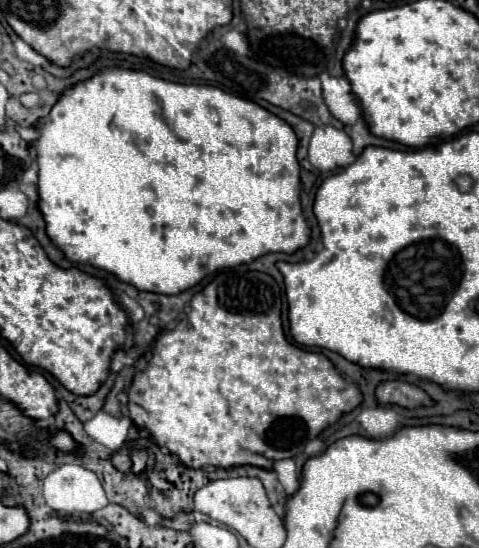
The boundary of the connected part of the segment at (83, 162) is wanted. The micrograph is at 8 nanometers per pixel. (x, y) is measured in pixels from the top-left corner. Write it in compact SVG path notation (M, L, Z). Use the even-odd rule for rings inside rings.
M105 67L105 69L99 69L99 71L97 71L97 73L95 73L95 75L93 75L93 77L89 77L89 79L85 79L85 81L81 81L81 83L77 83L77 85L73 85L73 87L69 87L69 89L65 89L65 91L63 91L63 93L61 93L61 95L59 95L59 99L57 99L57 103L55 103L55 105L53 105L53 109L51 109L51 113L49 113L49 115L47 115L47 117L43 117L43 119L39 119L39 121L37 121L37 125L35 125L35 129L37 129L37 131L39 131L39 137L37 137L37 139L35 139L35 141L31 141L31 147L35 147L35 151L37 151L37 167L39 167L39 181L37 181L37 191L39 191L39 203L37 203L37 207L39 207L39 211L41 211L41 215L43 215L43 219L45 219L45 225L47 225L47 227L45 227L45 231L47 231L47 235L49 235L49 239L51 239L51 243L53 243L53 245L55 245L55 247L59 247L59 249L61 249L61 251L63 251L63 255L65 255L65 259L69 259L69 261L75 261L75 263L87 263L87 265L93 265L93 267L97 267L97 269L103 269L103 271L107 271L107 273L113 273L113 275L115 275L115 277L117 277L117 279L119 279L119 281L123 281L123 283L129 283L129 285L133 285L133 287L137 287L137 289L141 289L141 291L151 291L151 293L165 293L165 295L177 295L177 293L181 293L181 291L185 291L185 289L189 289L189 287L193 287L193 285L197 285L197 283L199 283L199 281L201 281L201 279L203 279L203 277L205 277L205 275L209 275L209 273L213 273L213 271L219 271L219 269L225 269L225 267L237 267L237 265L243 265L243 263L251 263L251 261L255 261L255 259L257 259L257 257L261 257L261 255L265 255L265 253L273 253L273 251L281 251L281 253L295 253L295 251L297 251L297 249L301 249L301 247L303 247L303 245L307 245L307 241L309 241L309 233L311 233L311 231L309 231L309 227L307 227L307 223L305 223L305 219L303 219L303 215L301 215L301 203L299 203L299 189L301 189L301 181L299 181L299 163L297 163L297 157L295 157L295 151L297 151L297 137L295 137L295 133L293 133L293 129L291 129L291 127L289 127L289 125L287 125L287 123L285 123L285 121L283 121L283 119L279 119L279 117L277 117L277 115L273 115L273 113L269 113L269 111L267 111L267 109L263 109L263 107L261 107L261 105L257 105L257 103L253 103L253 101L247 101L247 99L241 99L241 97L235 97L235 95L229 95L229 93L225 93L225 91L221 91L221 89L219 89L219 87L211 87L211 85L183 85L183 83L171 83L171 81L165 81L165 79L159 79L159 77L151 77L151 75L149 75L149 74L147 74L147 73L145 73L145 71L135 71L135 69L123 69L123 67ZM129 105L131 105L131 115L133 115L133 107L135 107L135 117L133 117L133 119L115 119L115 117L123 117L123 115L125 115L125 117L131 117L131 115L129 115L129 111L127 111L127 107L129 107Z

